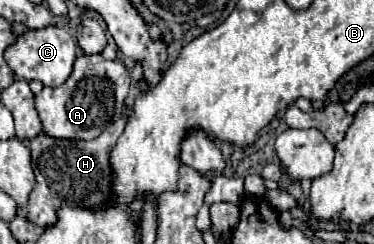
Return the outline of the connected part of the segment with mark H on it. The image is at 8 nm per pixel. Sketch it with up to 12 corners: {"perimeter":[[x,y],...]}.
{"perimeter":[[124,116],[96,140],[28,142],[36,184],[16,214],[44,228],[58,206],[110,198],[108,152]]}

